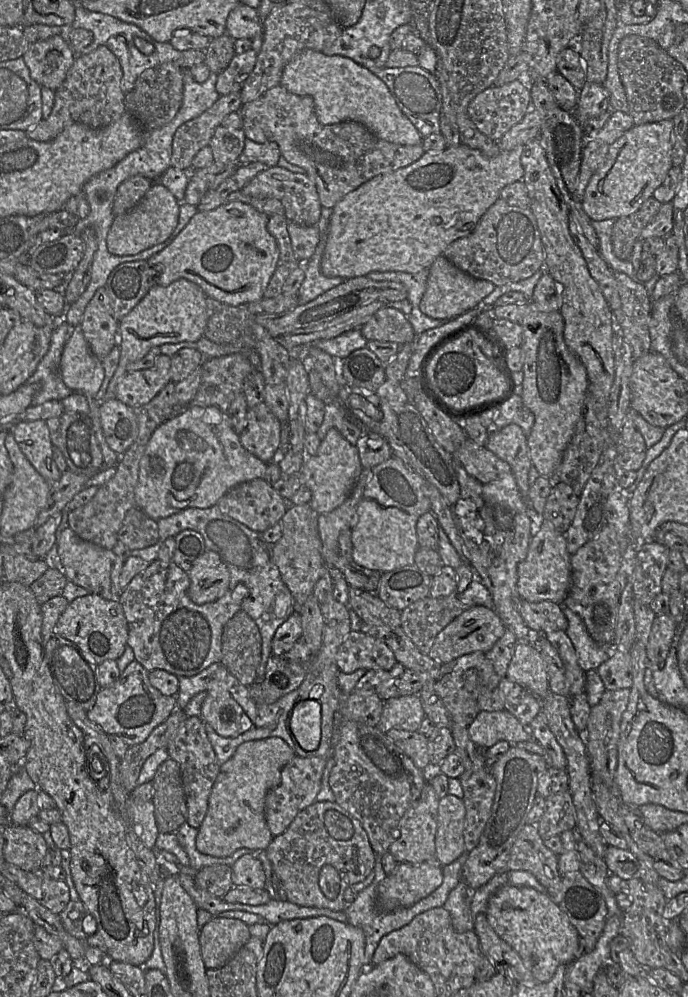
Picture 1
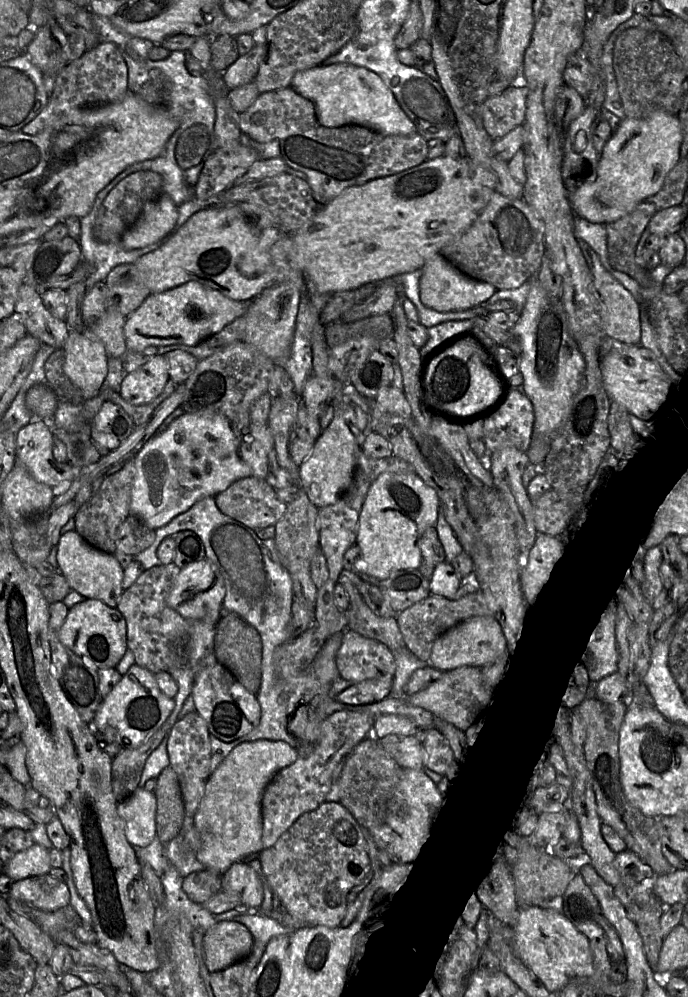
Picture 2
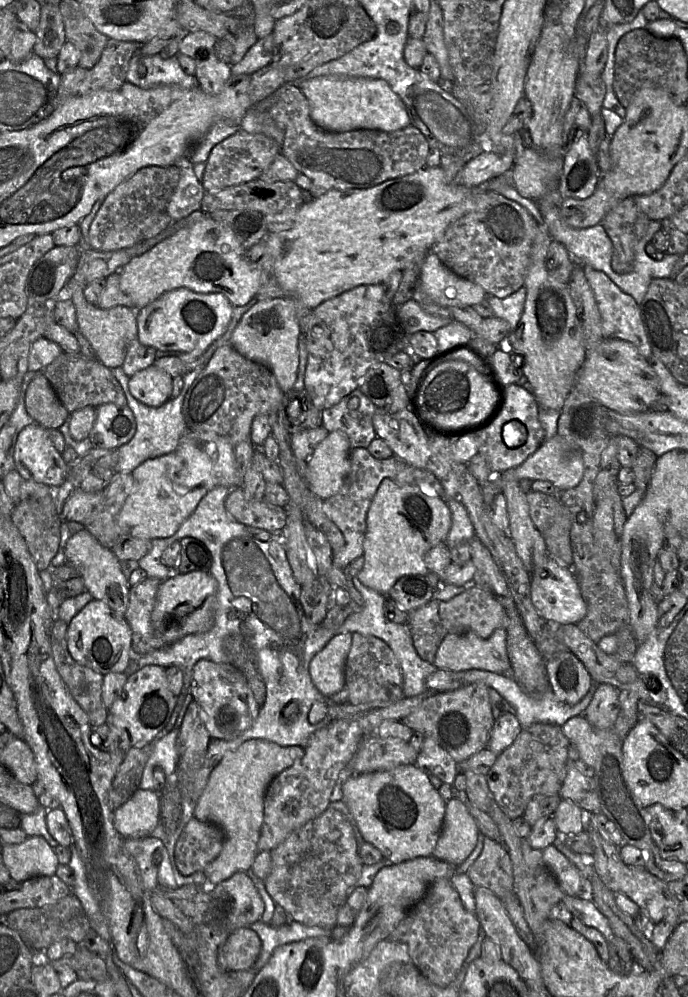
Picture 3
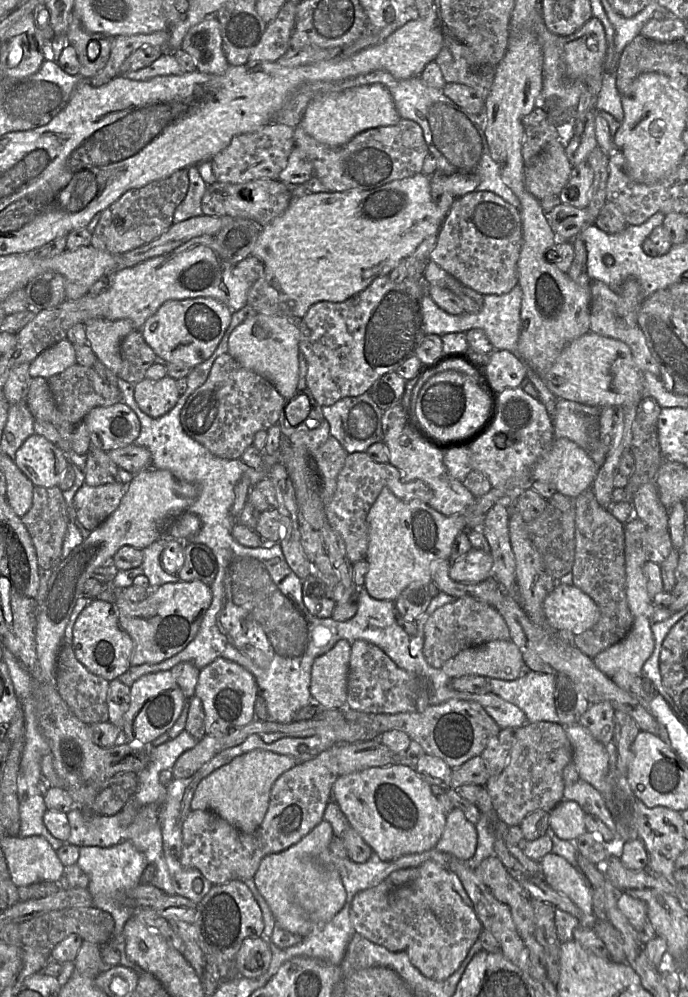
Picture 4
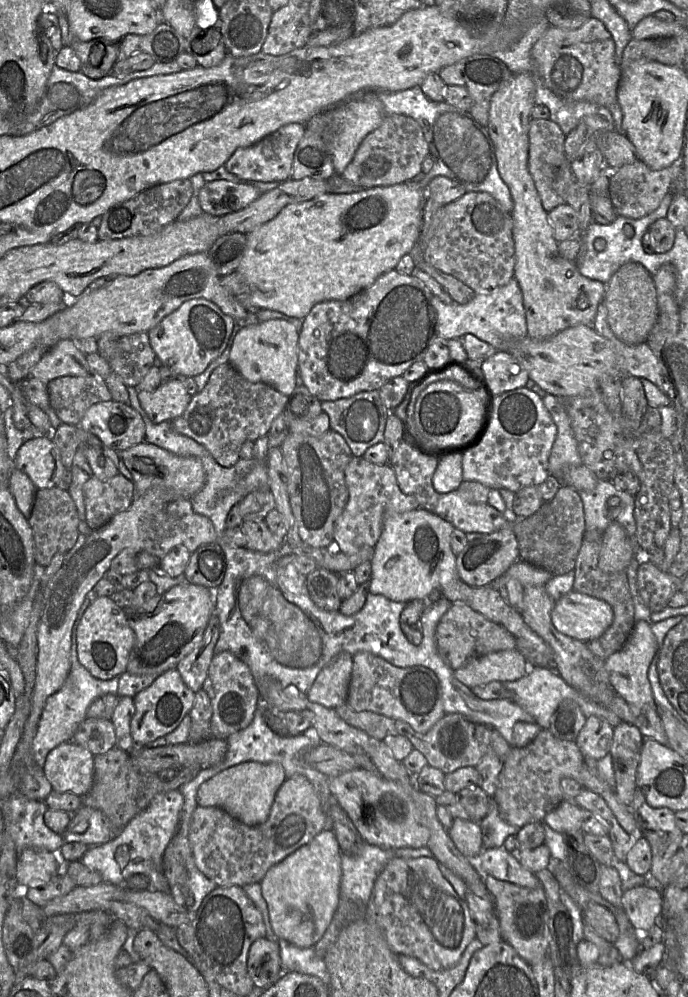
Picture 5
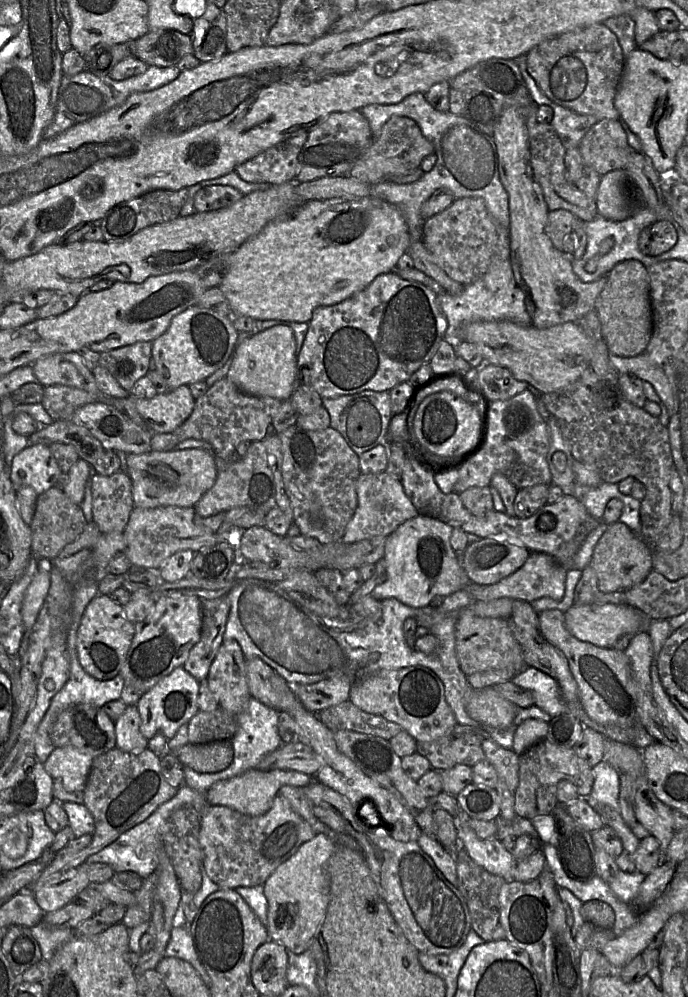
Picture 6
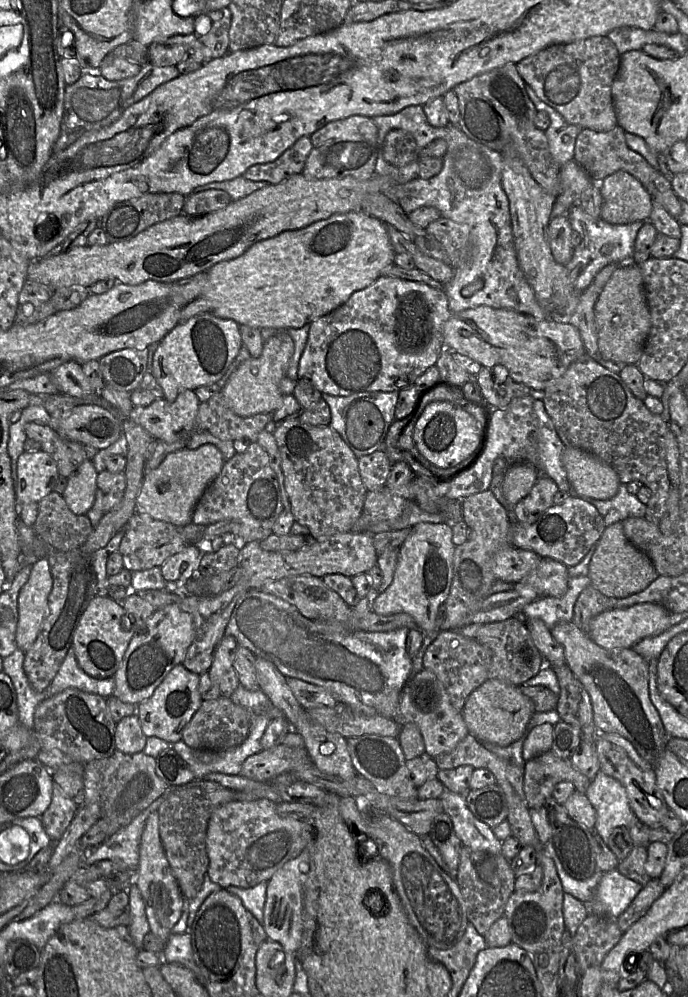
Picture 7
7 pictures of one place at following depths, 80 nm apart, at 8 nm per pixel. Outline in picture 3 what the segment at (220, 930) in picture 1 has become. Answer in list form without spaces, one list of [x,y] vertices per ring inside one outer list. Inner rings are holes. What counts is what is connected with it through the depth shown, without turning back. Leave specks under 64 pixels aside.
[[[249,927],[233,931],[218,953],[218,963],[224,971],[250,969],[261,953],[262,943],[258,934]]]

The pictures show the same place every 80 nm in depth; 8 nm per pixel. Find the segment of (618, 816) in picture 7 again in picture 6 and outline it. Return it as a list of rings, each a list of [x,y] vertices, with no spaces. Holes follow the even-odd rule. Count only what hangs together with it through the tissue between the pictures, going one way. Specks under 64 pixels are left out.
[[[605,760],[592,767],[591,771],[593,787],[591,793],[584,798],[619,812],[619,773]]]

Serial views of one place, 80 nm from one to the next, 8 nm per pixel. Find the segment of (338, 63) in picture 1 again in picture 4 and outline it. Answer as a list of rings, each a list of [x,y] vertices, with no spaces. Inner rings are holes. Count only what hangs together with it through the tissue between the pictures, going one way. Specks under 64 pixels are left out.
[[[374,83],[316,96],[309,102],[300,125],[321,144],[339,148],[366,130],[396,125],[400,120],[389,90],[380,83]]]

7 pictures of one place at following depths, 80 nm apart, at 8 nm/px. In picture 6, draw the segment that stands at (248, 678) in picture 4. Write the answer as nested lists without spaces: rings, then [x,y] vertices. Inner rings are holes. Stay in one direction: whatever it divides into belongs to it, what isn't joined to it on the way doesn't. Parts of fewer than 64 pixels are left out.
[[[235,640],[222,642],[209,668],[207,684],[218,707],[238,714],[251,697],[246,673],[246,657]]]

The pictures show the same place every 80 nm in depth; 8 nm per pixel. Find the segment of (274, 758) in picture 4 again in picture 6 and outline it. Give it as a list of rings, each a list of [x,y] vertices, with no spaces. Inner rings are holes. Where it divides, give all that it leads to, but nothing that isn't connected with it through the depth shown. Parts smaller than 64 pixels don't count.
[[[250,769],[231,779],[215,782],[205,792],[205,799],[211,806],[227,806],[245,815],[259,816],[270,809],[281,787],[305,787],[311,782],[308,776],[310,775],[292,770]]]

